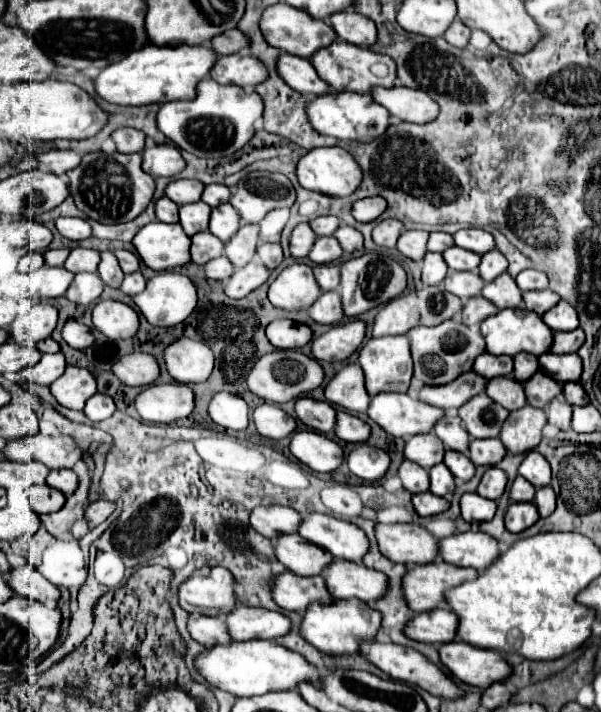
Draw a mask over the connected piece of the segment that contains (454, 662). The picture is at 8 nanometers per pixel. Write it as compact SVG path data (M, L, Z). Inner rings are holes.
M459 640L441 644L439 658L455 678L471 686L489 686L509 672L509 664L499 652L469 646Z

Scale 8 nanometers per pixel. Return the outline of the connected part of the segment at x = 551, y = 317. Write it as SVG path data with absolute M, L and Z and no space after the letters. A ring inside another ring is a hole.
M559 300L559 304L555 304L551 310L547 310L541 318L551 330L575 330L579 326L575 308L571 304L567 304L565 300Z

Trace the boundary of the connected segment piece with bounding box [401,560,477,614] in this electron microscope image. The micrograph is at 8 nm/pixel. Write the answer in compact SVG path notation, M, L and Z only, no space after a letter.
M429 562L423 566L411 566L401 578L403 598L407 608L415 614L433 610L443 602L443 590L459 586L465 580L475 578L473 568L459 568L447 562Z

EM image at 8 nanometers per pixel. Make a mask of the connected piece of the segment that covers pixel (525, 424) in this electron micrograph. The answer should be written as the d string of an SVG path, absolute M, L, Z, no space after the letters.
M527 404L509 414L507 422L503 422L499 440L503 442L505 450L511 454L529 452L541 442L541 430L545 422L547 422L545 410Z

